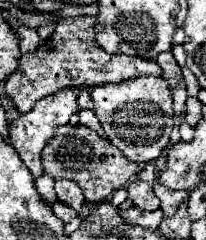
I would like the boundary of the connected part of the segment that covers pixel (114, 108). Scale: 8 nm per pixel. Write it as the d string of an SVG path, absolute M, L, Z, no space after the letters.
M133 77L121 83L97 85L91 89L91 99L95 103L93 111L105 129L109 141L131 161L149 163L161 155L169 145L169 135L173 129L175 113L169 85L163 77Z

